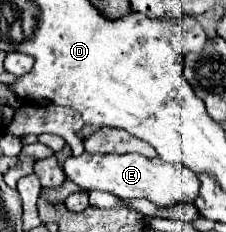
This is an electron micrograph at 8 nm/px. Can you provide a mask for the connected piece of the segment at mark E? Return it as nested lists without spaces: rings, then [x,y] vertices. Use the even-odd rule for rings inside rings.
[[[83,153],[79,157],[71,155],[63,163],[63,171],[69,181],[73,181],[75,185],[79,185],[85,191],[101,189],[101,191],[109,191],[109,193],[113,193],[117,197],[125,197],[125,199],[143,197],[159,207],[169,207],[169,205],[181,203],[181,201],[191,203],[199,195],[199,179],[191,169],[187,169],[185,165],[167,165],[159,157],[149,159],[149,157],[143,157],[137,153],[125,153],[125,155]]]

